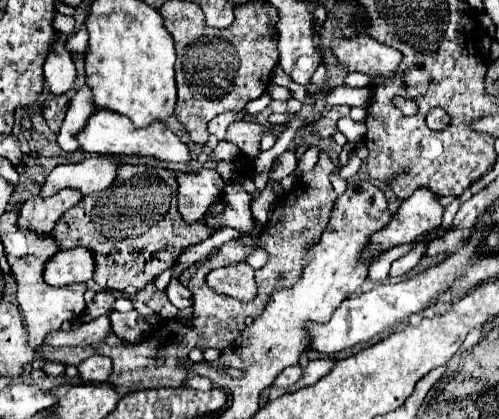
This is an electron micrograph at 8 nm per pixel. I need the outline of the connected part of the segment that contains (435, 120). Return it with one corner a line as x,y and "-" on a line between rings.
432,108
428,112
428,116
426,116
426,124
432,130
442,130
442,128
448,126
448,122
450,122
450,118
448,118
448,114
442,108

